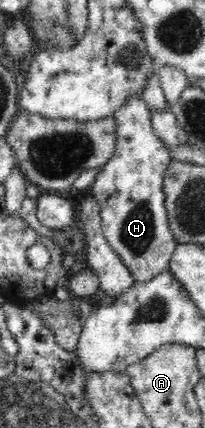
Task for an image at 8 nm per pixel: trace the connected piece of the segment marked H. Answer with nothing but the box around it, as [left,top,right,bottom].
[88,93,177,283]

